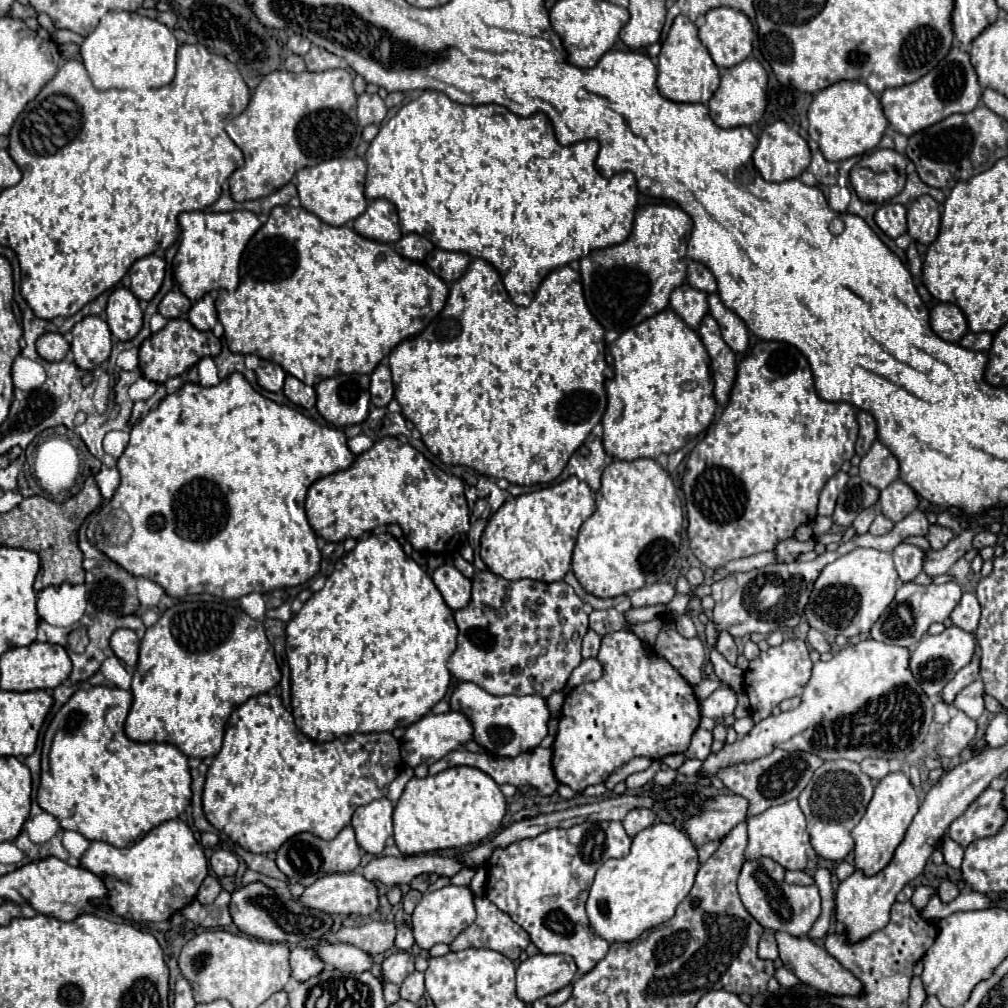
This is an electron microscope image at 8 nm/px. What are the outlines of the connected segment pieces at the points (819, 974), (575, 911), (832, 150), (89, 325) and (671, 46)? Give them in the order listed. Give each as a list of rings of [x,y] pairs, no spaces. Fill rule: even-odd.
[[[777,932],[775,938],[779,944],[779,958],[783,960],[785,968],[791,970],[803,984],[807,984],[819,992],[831,994],[831,996],[861,996],[861,990],[863,990],[861,980],[855,978],[853,974],[849,974],[849,970],[845,970],[825,948],[817,946],[809,938],[803,938],[803,936],[795,938],[785,932]]]
[[[583,822],[571,828],[557,828],[539,834],[537,838],[523,838],[505,848],[493,850],[485,862],[487,882],[485,896],[505,914],[511,916],[531,938],[541,954],[569,954],[575,958],[579,974],[589,972],[609,950],[609,942],[603,940],[589,924],[585,902],[589,896],[589,886],[593,884],[595,872],[609,858],[623,858],[631,850],[631,838],[627,836],[621,822]]]
[[[843,80],[821,90],[809,106],[809,136],[819,144],[823,156],[831,162],[841,162],[851,156],[861,156],[879,146],[885,128],[889,126],[879,98],[859,80]]]
[[[87,316],[71,330],[71,352],[81,370],[101,366],[111,354],[111,330],[101,316]]]
[[[677,16],[667,40],[663,42],[661,54],[659,54],[659,64],[657,64],[657,88],[659,92],[673,100],[673,102],[701,102],[707,104],[709,98],[715,94],[721,76],[719,70],[715,66],[715,62],[711,60],[707,48],[701,44],[699,36],[697,36],[697,26],[685,18],[685,16]]]

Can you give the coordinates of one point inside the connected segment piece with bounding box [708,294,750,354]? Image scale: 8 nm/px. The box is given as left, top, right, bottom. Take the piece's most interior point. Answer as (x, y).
(735, 333)

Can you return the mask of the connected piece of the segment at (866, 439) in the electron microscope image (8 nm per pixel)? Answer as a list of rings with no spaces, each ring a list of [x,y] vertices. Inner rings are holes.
[[[859,412],[857,422],[859,422],[859,438],[855,444],[855,452],[859,456],[865,456],[865,450],[869,450],[869,446],[873,446],[873,442],[877,440],[877,422],[869,412]]]

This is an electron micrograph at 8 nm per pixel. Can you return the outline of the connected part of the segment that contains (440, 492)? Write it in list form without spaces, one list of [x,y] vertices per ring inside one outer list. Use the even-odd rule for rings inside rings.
[[[383,438],[381,442],[375,442],[367,452],[359,454],[351,468],[319,478],[307,492],[305,510],[315,534],[327,542],[343,542],[347,538],[357,540],[363,532],[369,532],[381,524],[395,522],[403,528],[405,538],[415,550],[441,552],[449,546],[449,542],[455,542],[455,546],[461,544],[469,532],[469,508],[463,494],[463,480],[443,472],[419,450],[399,438]]]

